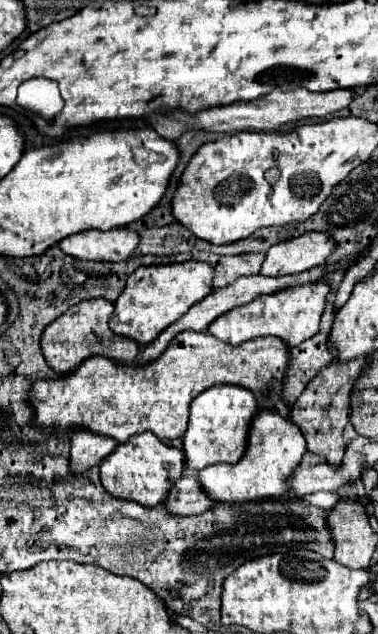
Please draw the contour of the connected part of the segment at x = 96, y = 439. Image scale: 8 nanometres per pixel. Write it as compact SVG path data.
M73 432L71 434L71 468L73 472L83 472L99 464L109 452L117 448L117 440L111 436L91 436L93 432Z

